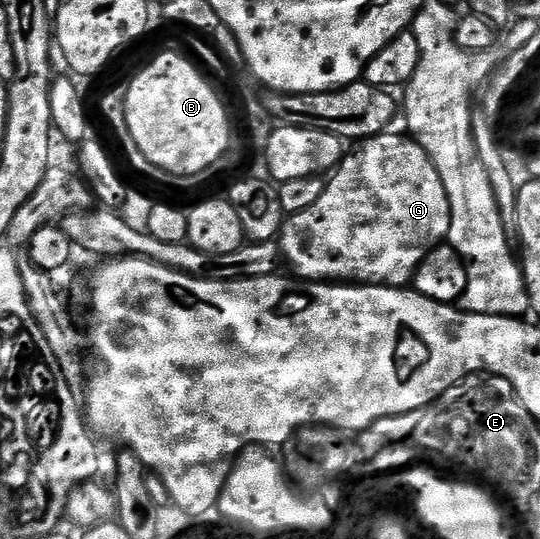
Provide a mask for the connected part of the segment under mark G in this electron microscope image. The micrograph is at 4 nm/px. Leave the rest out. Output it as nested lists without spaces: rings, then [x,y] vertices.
[[[384,132],[378,134],[376,138],[366,139],[362,143],[360,150],[355,150],[344,157],[341,165],[334,171],[333,179],[330,178],[324,185],[321,200],[317,204],[305,208],[305,212],[297,212],[290,215],[284,221],[281,231],[281,249],[285,255],[286,265],[291,265],[296,275],[300,279],[312,282],[334,282],[336,284],[370,284],[372,286],[398,286],[406,287],[414,279],[420,264],[425,260],[425,256],[437,246],[444,245],[447,233],[451,227],[451,204],[447,189],[437,168],[435,161],[427,154],[425,148],[414,137],[406,136],[402,138],[399,134]]]

